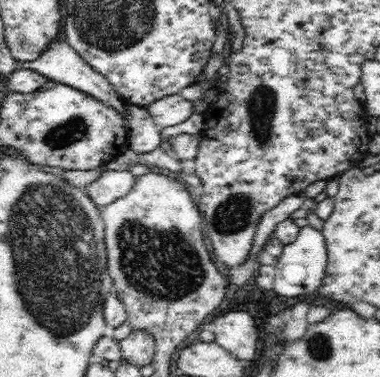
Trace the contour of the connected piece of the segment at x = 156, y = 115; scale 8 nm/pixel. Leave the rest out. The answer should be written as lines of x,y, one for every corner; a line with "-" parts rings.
179,94
162,97
151,102
147,109
160,128
171,127
185,121
193,114
194,102

